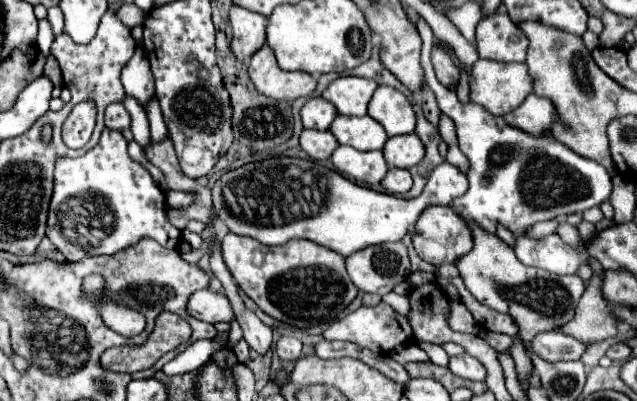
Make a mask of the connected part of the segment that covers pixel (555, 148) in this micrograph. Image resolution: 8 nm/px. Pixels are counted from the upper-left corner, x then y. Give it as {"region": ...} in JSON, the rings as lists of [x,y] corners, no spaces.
{"region":[[[418,18],[418,30],[424,42],[422,68],[426,74],[426,82],[436,94],[440,110],[454,120],[460,150],[470,160],[470,188],[464,196],[452,202],[454,210],[464,220],[474,220],[488,232],[496,232],[496,224],[500,222],[514,234],[522,234],[540,220],[586,212],[588,208],[600,206],[610,198],[612,178],[598,162],[578,156],[576,152],[560,144],[550,132],[542,136],[520,132],[520,128],[510,126],[500,116],[486,114],[484,108],[478,108],[472,102],[464,104],[458,100],[456,92],[446,90],[446,86],[436,80],[430,64],[434,34],[422,18]]]}

